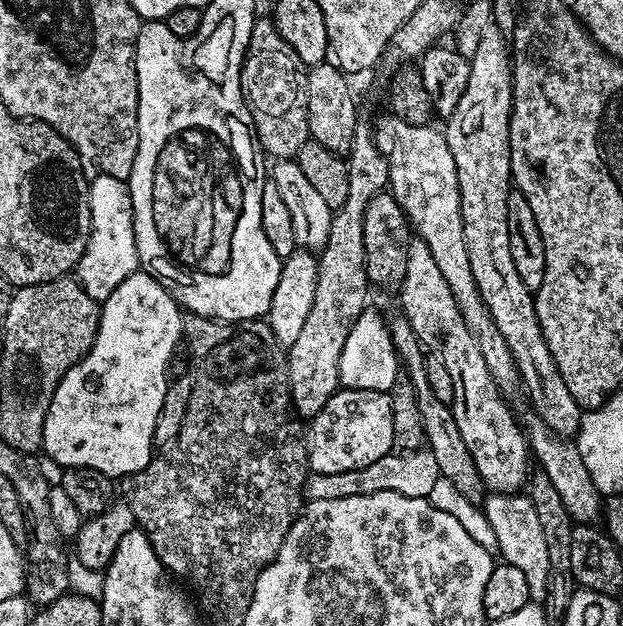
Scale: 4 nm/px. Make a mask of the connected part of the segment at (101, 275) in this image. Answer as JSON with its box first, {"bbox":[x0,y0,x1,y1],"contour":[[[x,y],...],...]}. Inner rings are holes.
{"bbox":[76,176,139,300],"contour":[[[111,176],[90,180],[90,237],[76,269],[76,279],[93,300],[108,298],[124,278],[139,271],[138,251],[134,237],[134,211],[127,181]]]}

